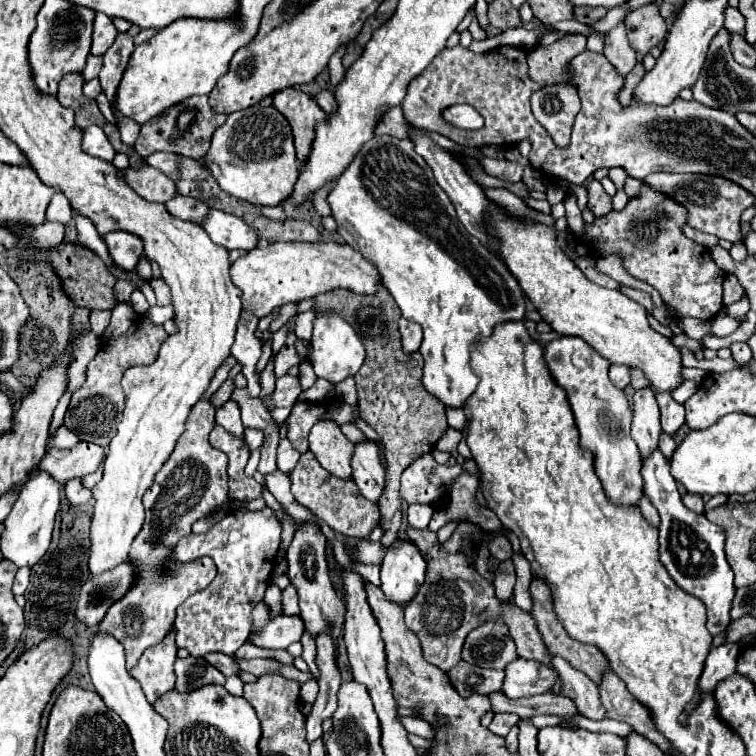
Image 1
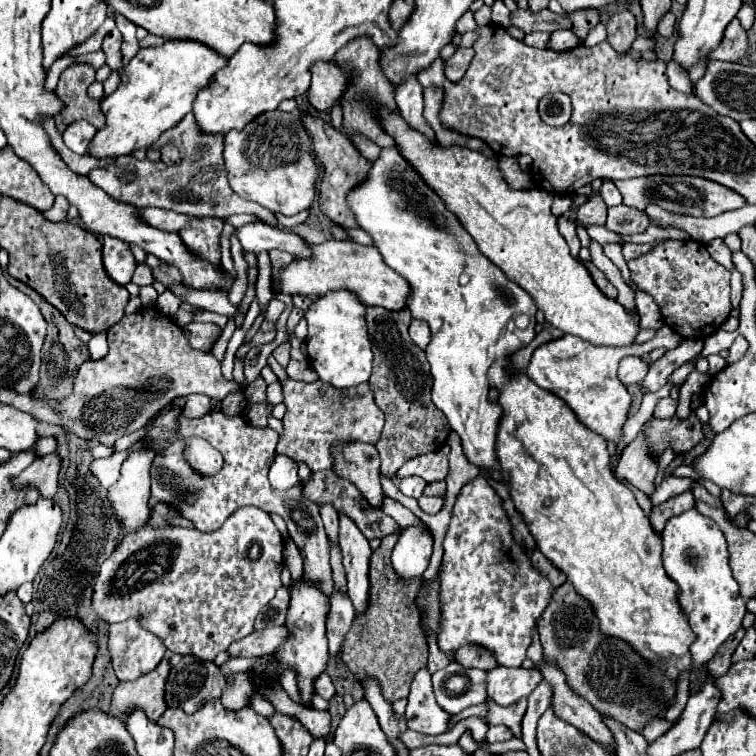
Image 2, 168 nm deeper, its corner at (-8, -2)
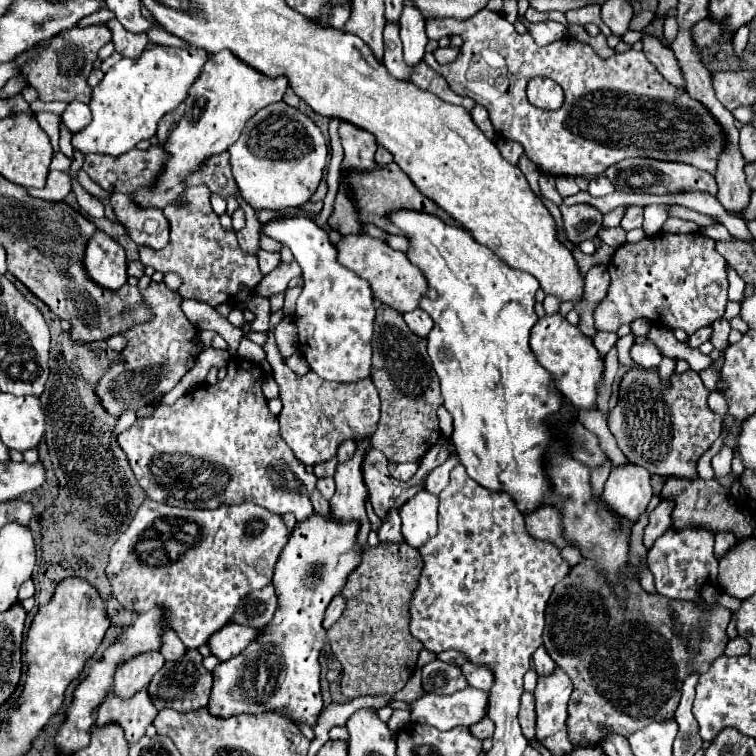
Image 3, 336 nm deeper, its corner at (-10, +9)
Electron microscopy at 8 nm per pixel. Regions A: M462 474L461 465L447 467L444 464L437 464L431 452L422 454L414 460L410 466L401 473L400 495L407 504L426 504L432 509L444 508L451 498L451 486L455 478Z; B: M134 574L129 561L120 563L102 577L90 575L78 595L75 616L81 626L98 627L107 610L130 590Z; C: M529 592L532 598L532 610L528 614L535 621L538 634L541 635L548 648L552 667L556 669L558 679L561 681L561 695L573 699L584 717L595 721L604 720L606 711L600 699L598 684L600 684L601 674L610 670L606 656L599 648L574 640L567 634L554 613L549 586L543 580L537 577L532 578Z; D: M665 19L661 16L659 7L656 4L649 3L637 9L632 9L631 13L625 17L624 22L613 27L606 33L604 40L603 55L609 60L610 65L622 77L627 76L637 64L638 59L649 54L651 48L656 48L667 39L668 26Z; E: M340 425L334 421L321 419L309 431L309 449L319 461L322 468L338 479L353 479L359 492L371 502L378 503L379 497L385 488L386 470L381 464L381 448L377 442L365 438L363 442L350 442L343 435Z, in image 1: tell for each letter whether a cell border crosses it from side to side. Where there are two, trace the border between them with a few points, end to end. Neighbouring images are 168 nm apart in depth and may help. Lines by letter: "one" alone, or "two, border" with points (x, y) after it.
A: one
B: one
C: two, border (548, 651), (561, 656), (597, 685)
D: two, border (624, 22), (628, 44), (639, 57)
E: two, border (354, 444), (349, 461), (352, 478)

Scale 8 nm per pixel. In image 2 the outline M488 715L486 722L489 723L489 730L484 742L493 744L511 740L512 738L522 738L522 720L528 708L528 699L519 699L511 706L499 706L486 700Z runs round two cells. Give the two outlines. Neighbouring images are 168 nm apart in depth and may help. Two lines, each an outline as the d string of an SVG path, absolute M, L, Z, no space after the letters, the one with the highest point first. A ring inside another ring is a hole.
M519 699L511 706L499 706L486 700L488 715L486 722L490 725L506 725L515 738L522 738L522 720L528 708L528 699Z
M489 725L489 730L487 730L486 734L484 742L489 744L508 741L514 738L513 733L506 725Z

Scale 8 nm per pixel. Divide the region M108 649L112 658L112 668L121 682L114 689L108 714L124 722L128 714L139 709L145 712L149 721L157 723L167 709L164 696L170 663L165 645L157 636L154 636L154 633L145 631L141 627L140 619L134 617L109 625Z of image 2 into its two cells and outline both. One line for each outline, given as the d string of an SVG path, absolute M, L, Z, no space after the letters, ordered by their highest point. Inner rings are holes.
M138 617L109 625L108 649L112 658L112 668L115 670L119 682L137 680L157 668L163 657L167 656L163 642L154 636L154 633L144 630Z
M167 656L161 663L137 680L121 682L114 689L111 699L111 716L116 716L124 722L126 716L133 710L139 709L145 712L149 721L157 723L157 720L167 706L165 704L165 684L170 671L170 663Z

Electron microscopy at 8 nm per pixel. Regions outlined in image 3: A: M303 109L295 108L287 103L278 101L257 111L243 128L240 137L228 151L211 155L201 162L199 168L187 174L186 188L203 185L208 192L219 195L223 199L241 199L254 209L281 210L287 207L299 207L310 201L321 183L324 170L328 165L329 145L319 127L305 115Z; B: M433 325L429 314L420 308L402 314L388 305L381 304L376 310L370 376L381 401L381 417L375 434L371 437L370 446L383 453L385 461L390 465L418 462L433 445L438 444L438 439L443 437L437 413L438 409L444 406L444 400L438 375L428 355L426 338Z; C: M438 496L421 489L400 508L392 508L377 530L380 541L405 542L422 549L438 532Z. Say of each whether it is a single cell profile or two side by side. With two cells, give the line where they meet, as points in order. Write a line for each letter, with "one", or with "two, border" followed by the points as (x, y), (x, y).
A: two, border (228, 151), (232, 177), (244, 199)
B: two, border (403, 314), (402, 318), (406, 325), (417, 335), (425, 338)
C: two, border (399, 508), (400, 532), (404, 541)

